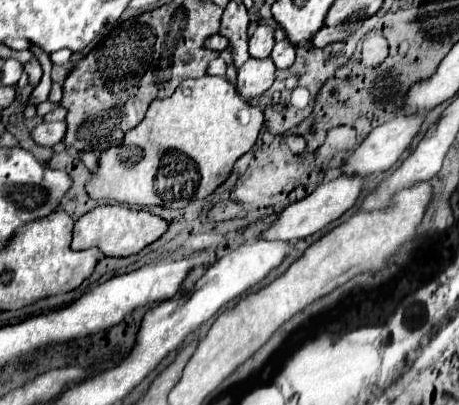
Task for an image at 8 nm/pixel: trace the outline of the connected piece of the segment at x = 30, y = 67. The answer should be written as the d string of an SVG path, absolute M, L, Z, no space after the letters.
M32 58L24 68L26 68L28 76L30 76L30 84L32 84L32 86L36 86L36 84L40 82L40 78L42 78L42 66L40 66L38 58Z

